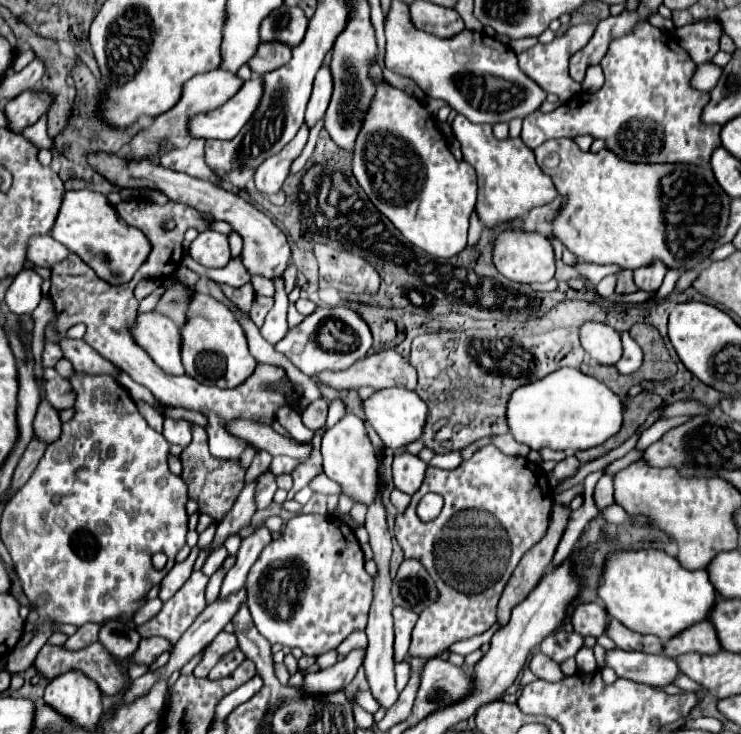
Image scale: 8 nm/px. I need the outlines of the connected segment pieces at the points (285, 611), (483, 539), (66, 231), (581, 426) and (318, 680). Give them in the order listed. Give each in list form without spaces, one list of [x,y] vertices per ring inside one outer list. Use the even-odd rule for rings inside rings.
[[[301,514],[285,524],[281,538],[263,548],[247,576],[247,608],[257,630],[271,642],[289,648],[301,648],[305,656],[319,656],[337,648],[351,632],[367,626],[367,614],[373,600],[373,578],[365,572],[361,546],[353,530],[331,514]]]
[[[493,444],[479,448],[469,460],[465,460],[455,470],[441,470],[435,466],[427,466],[425,480],[421,488],[411,496],[409,508],[395,516],[395,538],[403,548],[405,556],[419,560],[429,576],[433,576],[437,584],[437,602],[425,608],[419,614],[419,620],[413,628],[413,640],[409,654],[411,656],[435,656],[439,652],[449,650],[449,646],[457,640],[465,640],[471,636],[479,636],[487,632],[497,616],[497,602],[505,584],[509,582],[515,566],[519,564],[521,556],[545,536],[549,514],[553,508],[553,490],[547,484],[547,476],[543,468],[527,458],[521,456],[507,456]],[[437,492],[445,498],[445,506],[441,514],[431,522],[421,522],[415,514],[415,506],[423,494]]]
[[[67,190],[63,194],[63,204],[51,228],[51,236],[67,246],[69,252],[85,260],[85,264],[89,264],[107,284],[129,282],[151,252],[147,236],[139,228],[125,224],[107,198],[93,190]]]
[[[559,368],[557,372],[543,376],[541,380],[515,388],[507,404],[507,424],[513,438],[519,444],[527,444],[533,450],[539,450],[539,448],[569,450],[569,452],[589,450],[593,446],[603,444],[613,434],[617,434],[621,428],[621,422],[623,422],[623,402],[619,400],[619,396],[613,396],[613,392],[603,382],[583,374],[577,368]]]
[[[355,648],[351,650],[341,662],[333,664],[331,668],[319,670],[315,674],[307,674],[301,688],[309,694],[327,694],[327,692],[335,692],[335,690],[343,690],[357,674],[359,666],[363,664],[365,658],[365,650]]]

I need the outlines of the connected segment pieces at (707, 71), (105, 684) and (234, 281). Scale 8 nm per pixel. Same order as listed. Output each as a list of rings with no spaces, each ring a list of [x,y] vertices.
[[[701,64],[697,66],[697,72],[693,72],[693,88],[699,88],[703,92],[709,92],[713,88],[713,84],[717,84],[721,76],[721,68],[715,64]]]
[[[95,642],[95,644],[91,644],[87,648],[81,648],[81,650],[67,650],[65,646],[45,644],[39,650],[39,654],[37,654],[35,662],[33,662],[33,668],[37,670],[37,674],[45,676],[47,682],[51,682],[55,676],[61,676],[61,674],[65,674],[69,670],[81,670],[85,676],[89,676],[93,682],[97,682],[99,690],[103,694],[107,694],[107,696],[119,696],[131,686],[131,680],[123,676],[121,666],[113,660],[113,656],[103,648],[101,642]]]
[[[189,256],[183,258],[183,264],[185,264],[189,270],[197,272],[199,278],[213,280],[215,284],[229,284],[229,286],[239,288],[239,286],[243,286],[243,284],[247,284],[247,282],[251,280],[251,276],[247,274],[245,266],[241,264],[241,258],[233,258],[225,268],[219,268],[219,270],[211,270],[211,268],[207,270],[207,268],[203,268],[201,264],[197,264],[195,260],[191,260]]]

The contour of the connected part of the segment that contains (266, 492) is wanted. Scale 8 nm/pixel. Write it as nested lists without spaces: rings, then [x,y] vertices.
[[[267,470],[263,472],[263,476],[257,480],[257,506],[267,508],[273,502],[273,494],[277,492],[277,484],[273,478],[273,472]]]

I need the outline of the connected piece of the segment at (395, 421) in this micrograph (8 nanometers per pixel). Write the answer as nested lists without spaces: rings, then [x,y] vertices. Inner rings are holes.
[[[383,388],[373,392],[367,400],[363,400],[361,404],[367,422],[373,426],[373,430],[381,436],[381,440],[397,450],[413,440],[419,440],[425,420],[427,420],[427,404],[411,390],[407,388]]]

